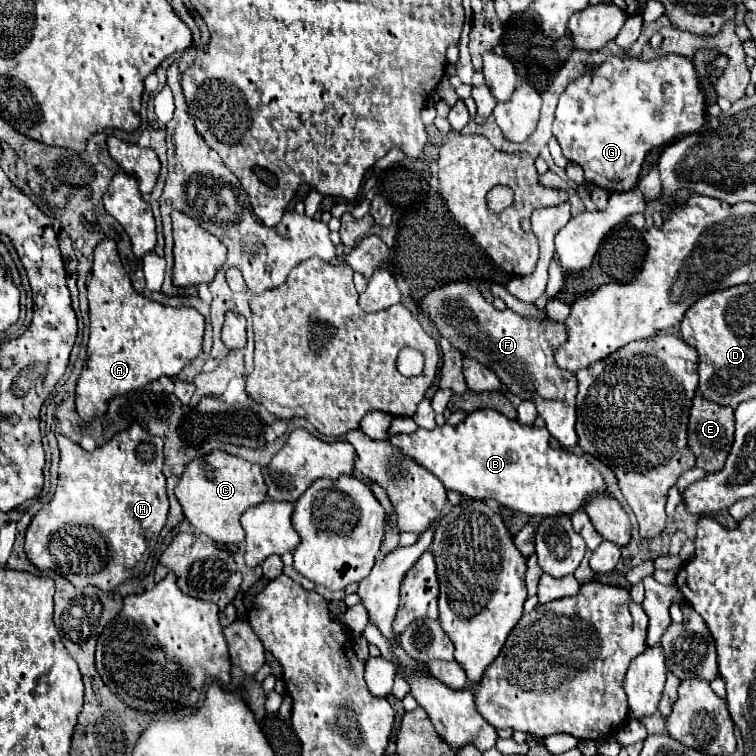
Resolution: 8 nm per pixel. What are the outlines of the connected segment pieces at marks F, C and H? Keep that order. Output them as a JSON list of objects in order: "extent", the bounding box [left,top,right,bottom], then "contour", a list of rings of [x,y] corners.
[{"extent":[420,280,576,448],"contour":[[[470,280],[442,282],[420,306],[428,312],[430,320],[434,320],[440,336],[448,338],[454,348],[488,366],[512,394],[522,400],[534,400],[538,416],[544,418],[546,428],[562,448],[576,446],[576,376],[554,362],[556,348],[566,342],[564,324],[526,320],[508,308],[496,310],[482,298],[480,290],[468,282]]]},{"extent":[174,450,266,544],"contour":[[[214,450],[206,458],[194,460],[186,466],[174,494],[182,504],[186,520],[194,526],[198,534],[204,534],[220,544],[240,544],[244,542],[240,516],[246,508],[264,502],[266,482],[258,464],[246,462],[240,456]]]},{"extent":[24,424,168,590],"contour":[[[138,424],[116,434],[108,444],[88,452],[66,436],[58,436],[60,468],[58,488],[50,504],[46,504],[30,522],[26,530],[24,550],[38,568],[50,568],[70,580],[76,588],[98,586],[112,590],[124,580],[144,574],[150,552],[154,550],[160,530],[168,516],[166,478],[162,474],[162,438],[148,434]]]}]

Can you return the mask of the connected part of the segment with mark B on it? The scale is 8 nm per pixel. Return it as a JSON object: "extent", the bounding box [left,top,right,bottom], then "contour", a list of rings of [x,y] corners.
{"extent":[390,410,606,518],"contour":[[[474,410],[458,426],[444,424],[434,430],[418,428],[414,434],[396,434],[390,442],[396,450],[402,450],[402,454],[408,454],[408,458],[414,458],[414,462],[432,472],[446,490],[454,490],[476,500],[492,498],[506,508],[530,514],[534,518],[558,512],[572,514],[582,508],[590,496],[606,490],[602,474],[584,456],[550,446],[550,434],[546,428],[540,430],[534,426],[524,426],[518,420],[508,420],[496,410]]]}

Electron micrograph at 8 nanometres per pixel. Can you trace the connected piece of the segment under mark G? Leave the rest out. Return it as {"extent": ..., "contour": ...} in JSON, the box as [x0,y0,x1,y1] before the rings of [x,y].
{"extent":[554,54,706,192],"contour":[[[668,54],[652,60],[640,56],[610,56],[602,66],[576,78],[560,96],[554,116],[554,136],[564,156],[584,168],[584,178],[610,192],[626,192],[636,188],[640,168],[650,150],[674,142],[686,134],[698,132],[706,124],[706,102],[698,84],[698,72],[690,58]]]}

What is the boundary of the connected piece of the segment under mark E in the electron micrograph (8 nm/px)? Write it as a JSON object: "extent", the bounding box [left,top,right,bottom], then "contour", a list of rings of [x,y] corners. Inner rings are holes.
{"extent":[688,392,734,474],"contour":[[[698,392],[692,402],[692,412],[690,412],[690,442],[688,446],[696,454],[696,466],[702,468],[708,474],[720,472],[726,456],[730,454],[730,446],[734,444],[734,414],[730,406],[720,406],[716,402],[710,402],[702,398]]]}

